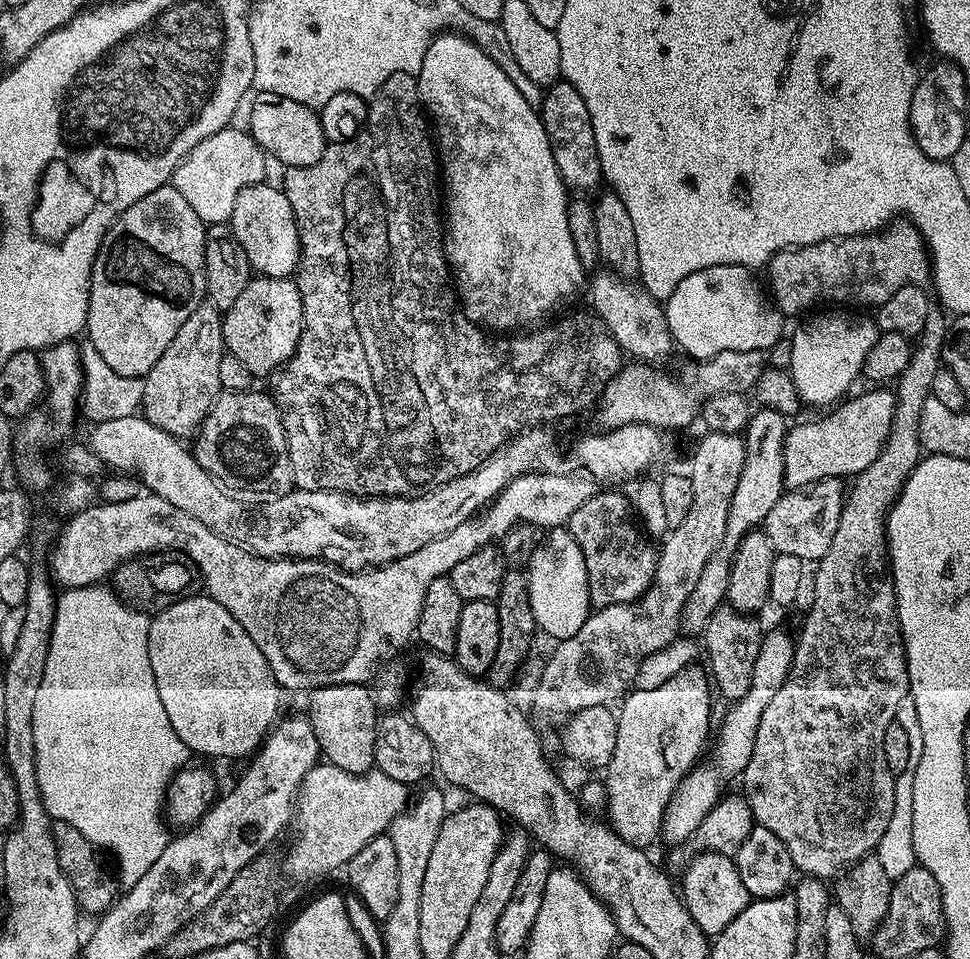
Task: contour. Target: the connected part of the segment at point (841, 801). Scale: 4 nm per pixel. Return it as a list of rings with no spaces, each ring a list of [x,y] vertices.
[[[932,306],[928,309],[928,317],[926,318],[926,326],[924,327],[923,332],[920,333],[918,337],[918,344],[920,343],[922,347],[925,348],[928,352],[920,352],[920,350],[913,351],[912,357],[910,358],[910,366],[906,366],[906,370],[902,370],[902,374],[896,379],[894,382],[894,391],[896,394],[896,406],[894,408],[894,422],[890,426],[890,434],[886,434],[886,442],[882,446],[882,450],[878,454],[878,458],[870,464],[870,466],[866,466],[866,470],[862,470],[859,472],[857,476],[851,481],[850,484],[850,491],[845,495],[844,498],[844,509],[842,510],[842,514],[838,518],[838,530],[834,530],[834,539],[830,542],[830,546],[826,549],[826,554],[822,554],[822,558],[819,562],[815,565],[816,568],[816,577],[811,577],[810,580],[810,588],[812,584],[812,605],[808,608],[808,613],[804,616],[804,625],[800,628],[800,637],[797,635],[795,637],[794,643],[796,649],[794,650],[794,658],[792,659],[792,665],[790,666],[790,670],[786,674],[786,682],[782,682],[782,686],[778,686],[778,690],[774,694],[774,698],[770,698],[770,706],[766,706],[766,710],[762,710],[762,714],[760,715],[760,721],[758,722],[758,734],[752,740],[754,742],[754,750],[750,754],[750,758],[746,762],[746,766],[744,767],[744,771],[742,773],[742,781],[744,780],[744,789],[742,789],[743,795],[746,797],[748,805],[750,806],[750,810],[752,811],[752,818],[753,821],[759,827],[765,828],[766,830],[770,830],[770,834],[776,835],[778,838],[782,838],[782,842],[786,842],[786,850],[790,850],[790,858],[793,867],[800,873],[800,871],[804,872],[803,875],[810,877],[811,879],[823,879],[823,880],[832,880],[836,877],[839,877],[844,871],[847,871],[849,868],[856,864],[858,861],[864,859],[866,856],[871,856],[875,853],[876,847],[878,846],[878,842],[882,842],[882,834],[886,832],[886,825],[890,822],[890,818],[892,817],[892,811],[894,810],[894,800],[895,800],[895,784],[896,784],[896,776],[892,774],[890,767],[886,764],[885,755],[882,750],[883,738],[886,735],[886,728],[895,721],[896,718],[896,711],[898,710],[898,704],[903,700],[905,697],[909,695],[908,690],[908,659],[906,658],[906,654],[904,653],[904,639],[902,638],[902,634],[900,633],[900,619],[898,618],[898,610],[896,609],[896,591],[894,590],[894,586],[892,585],[892,573],[890,571],[890,561],[888,559],[888,530],[887,530],[887,523],[888,523],[888,512],[889,510],[896,505],[896,500],[902,494],[902,490],[906,486],[906,482],[910,478],[910,474],[914,471],[917,464],[920,463],[922,459],[922,449],[920,446],[920,418],[922,416],[922,406],[926,404],[926,398],[932,394],[932,387],[934,386],[934,374],[938,374],[938,370],[942,367],[942,361],[939,354],[939,348],[943,346],[944,339],[946,338],[946,334],[948,333],[948,325],[949,321],[947,319],[944,320],[944,316],[946,317],[946,312],[943,307],[940,306]]]

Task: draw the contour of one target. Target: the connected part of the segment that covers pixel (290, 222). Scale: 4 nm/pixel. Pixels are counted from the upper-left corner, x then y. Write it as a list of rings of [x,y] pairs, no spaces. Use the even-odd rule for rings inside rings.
[[[265,182],[238,190],[230,227],[242,250],[246,250],[250,266],[259,275],[288,278],[300,267],[298,226],[283,187],[276,185],[275,188],[271,182]]]

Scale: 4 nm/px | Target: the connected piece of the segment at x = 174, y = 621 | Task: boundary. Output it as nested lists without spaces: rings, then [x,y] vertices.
[[[197,594],[188,596],[184,600],[174,602],[174,606],[163,608],[161,612],[155,613],[148,621],[148,653],[150,654],[150,670],[154,670],[154,682],[158,682],[158,698],[162,698],[162,707],[166,710],[166,715],[170,717],[170,726],[174,726],[174,734],[186,742],[189,753],[200,756],[217,756],[220,760],[236,760],[239,756],[251,757],[259,749],[268,736],[270,729],[277,723],[278,715],[276,711],[280,708],[280,695],[282,689],[277,684],[262,650],[254,646],[254,638],[242,630],[242,622],[226,610],[213,596],[207,594]]]

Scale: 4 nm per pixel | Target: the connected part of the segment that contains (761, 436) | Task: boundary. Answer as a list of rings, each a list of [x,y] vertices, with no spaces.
[[[763,406],[757,407],[752,417],[748,419],[748,427],[742,433],[746,446],[746,458],[742,462],[742,474],[738,474],[738,487],[734,490],[734,498],[730,498],[726,534],[719,548],[710,558],[710,562],[706,562],[698,578],[698,586],[694,586],[694,590],[688,596],[688,601],[684,604],[682,628],[685,633],[703,633],[706,622],[710,622],[714,610],[725,603],[728,594],[728,575],[732,569],[732,553],[740,545],[745,534],[763,525],[766,514],[770,514],[774,502],[778,502],[780,495],[786,491],[784,439],[788,436],[789,427],[789,421],[781,412]]]

